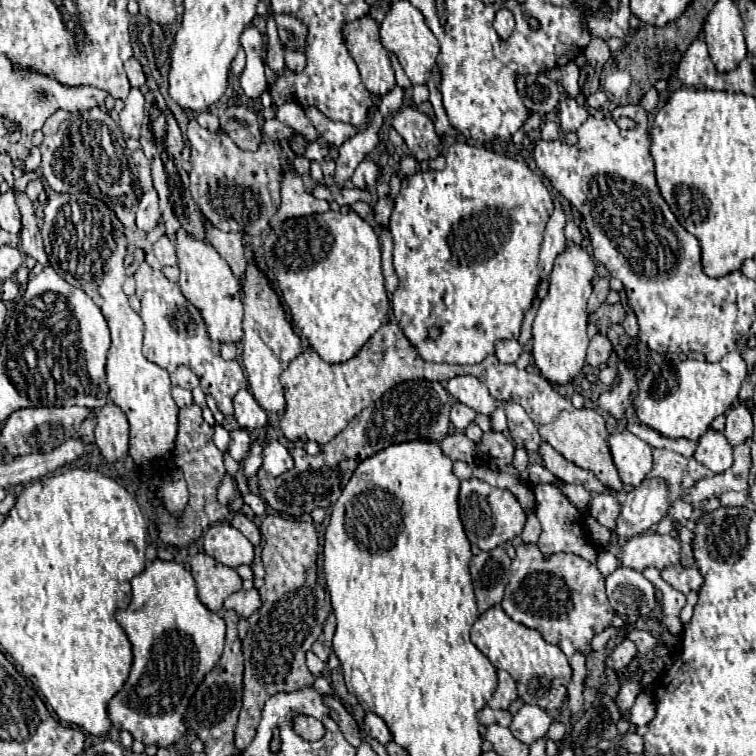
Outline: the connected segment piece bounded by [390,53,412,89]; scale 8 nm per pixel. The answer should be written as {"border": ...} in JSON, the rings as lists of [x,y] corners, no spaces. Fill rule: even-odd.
{"border":[[[391,53],[390,60],[395,71],[396,84],[404,89],[409,88],[412,85],[411,81],[399,64],[397,57]]]}

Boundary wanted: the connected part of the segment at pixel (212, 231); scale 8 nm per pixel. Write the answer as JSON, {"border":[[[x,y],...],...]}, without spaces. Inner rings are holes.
{"border":[[[203,219],[207,241],[219,251],[219,255],[229,263],[233,275],[241,281],[245,277],[247,259],[243,253],[243,233],[223,233],[213,227],[207,219]]]}

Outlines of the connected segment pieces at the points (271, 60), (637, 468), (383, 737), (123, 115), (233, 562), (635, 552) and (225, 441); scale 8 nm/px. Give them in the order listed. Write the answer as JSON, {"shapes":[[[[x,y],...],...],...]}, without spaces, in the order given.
{"shapes":[[[[269,11],[269,15],[267,15],[267,37],[269,37],[267,65],[279,75],[285,67],[285,61],[283,61],[283,47],[281,47],[281,41],[279,41],[279,35],[277,35],[277,25],[275,25],[273,11]]],[[[627,429],[609,435],[609,447],[621,481],[627,487],[637,487],[651,471],[651,447],[629,433]]],[[[367,713],[365,715],[365,733],[369,737],[377,739],[381,745],[387,745],[393,739],[387,723],[379,715],[375,715],[375,713]]],[[[131,89],[129,97],[125,99],[125,107],[119,113],[119,127],[125,133],[125,137],[139,139],[139,129],[141,121],[144,121],[146,114],[144,112],[145,97],[139,89]]],[[[217,523],[211,525],[209,531],[203,533],[203,545],[205,553],[217,559],[219,563],[227,567],[239,567],[239,565],[251,565],[253,563],[253,545],[251,541],[231,523]]],[[[643,533],[631,537],[621,549],[621,565],[631,567],[635,571],[643,571],[645,567],[667,569],[679,563],[681,545],[671,535]]],[[[221,425],[215,427],[215,431],[219,431],[219,429],[221,429],[221,433],[213,433],[213,443],[217,445],[219,451],[225,453],[227,447],[229,447],[229,431],[225,427],[221,427]]]]}

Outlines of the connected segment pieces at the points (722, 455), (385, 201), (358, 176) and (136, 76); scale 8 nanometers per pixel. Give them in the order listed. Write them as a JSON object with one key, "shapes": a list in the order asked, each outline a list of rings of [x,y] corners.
{"shapes":[[[[709,429],[697,441],[695,459],[713,473],[723,473],[733,465],[733,447],[727,443],[727,439],[721,433]]],[[[381,197],[375,207],[373,207],[373,213],[375,213],[375,221],[381,225],[381,227],[387,227],[389,225],[389,217],[391,217],[391,211],[393,211],[393,205],[389,201],[389,197]]],[[[363,159],[351,177],[357,189],[371,189],[377,181],[377,165],[371,159]]],[[[131,57],[127,63],[125,63],[125,71],[127,71],[127,77],[131,81],[131,87],[143,87],[145,85],[145,75],[143,75],[143,69],[141,69],[141,63]]]]}

